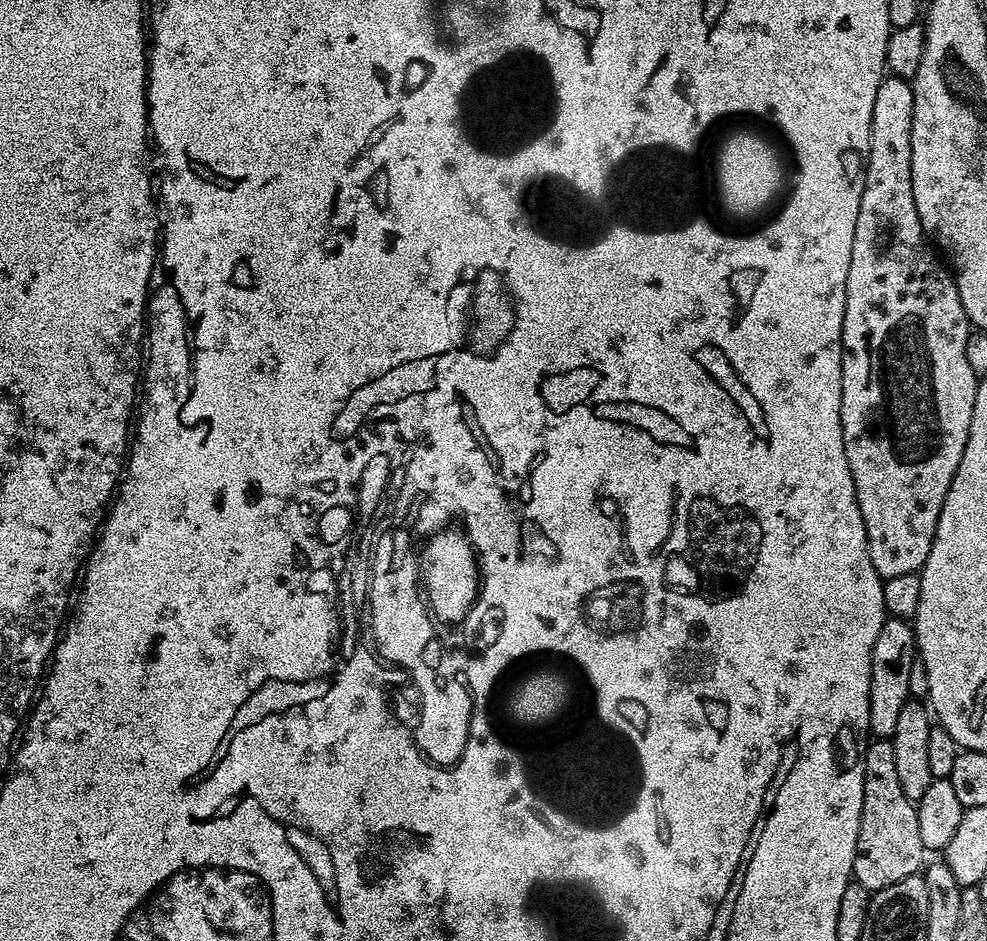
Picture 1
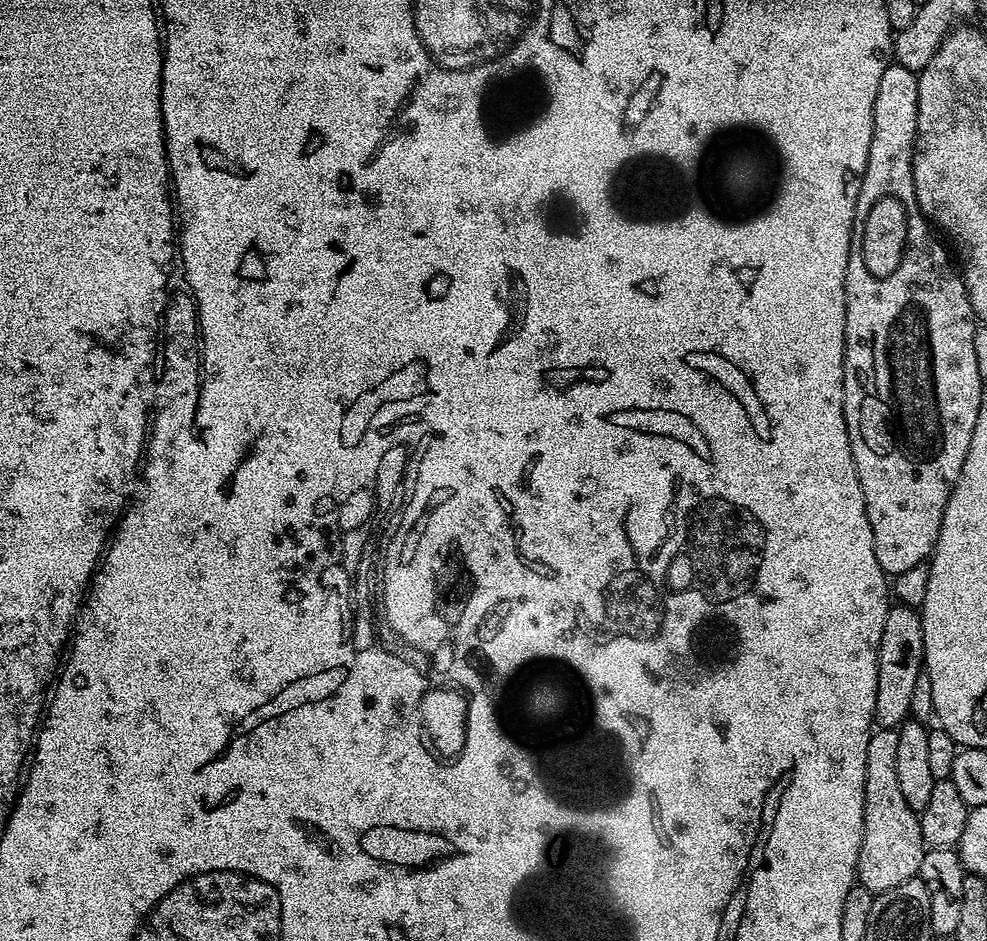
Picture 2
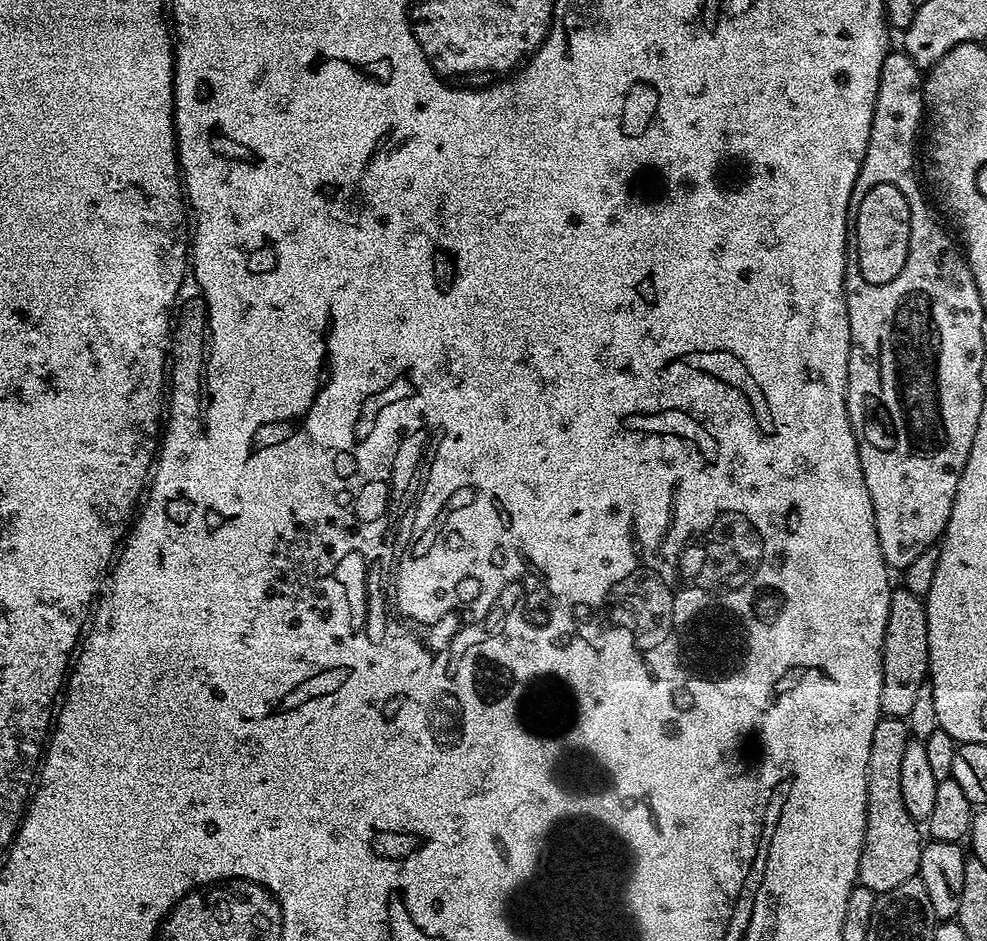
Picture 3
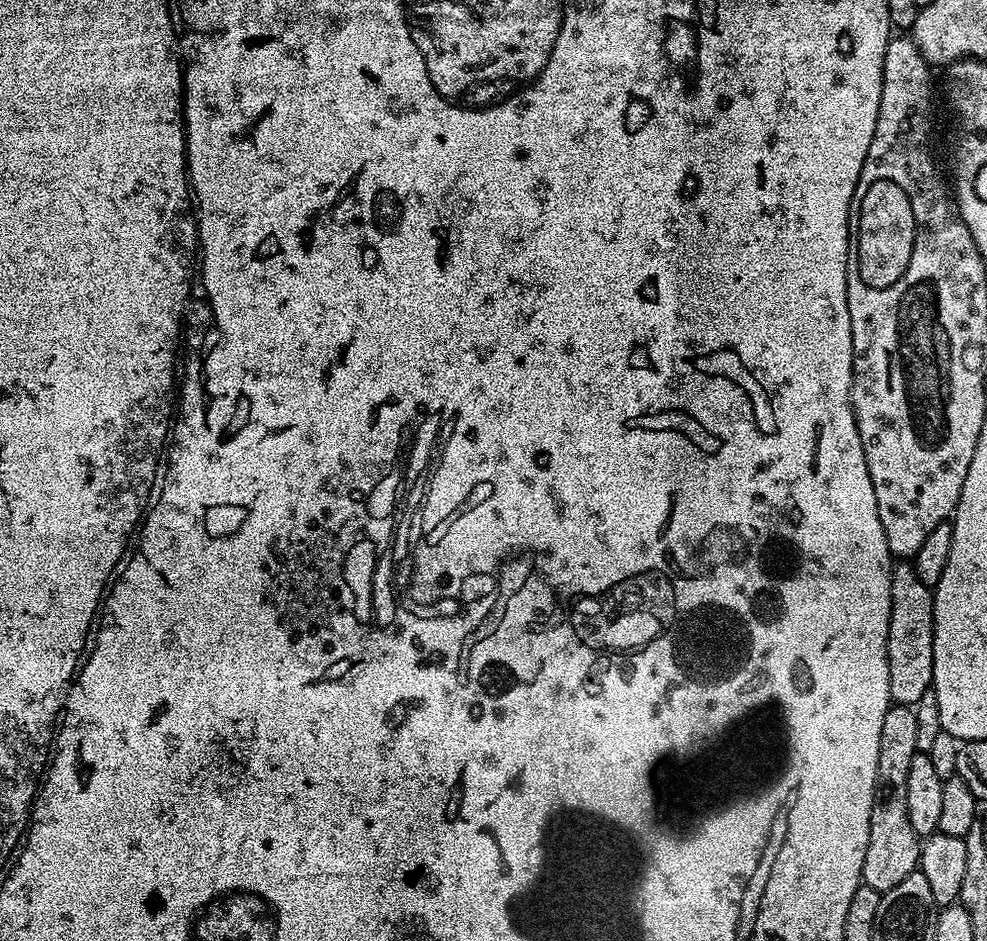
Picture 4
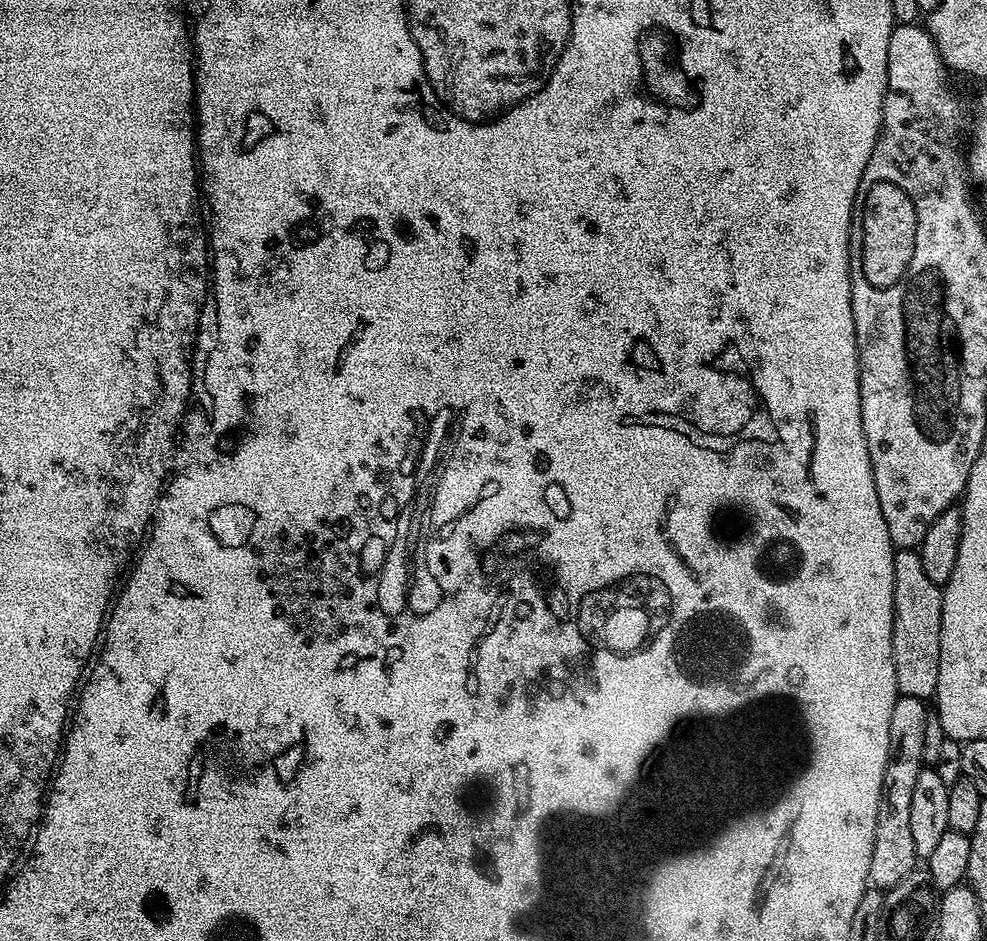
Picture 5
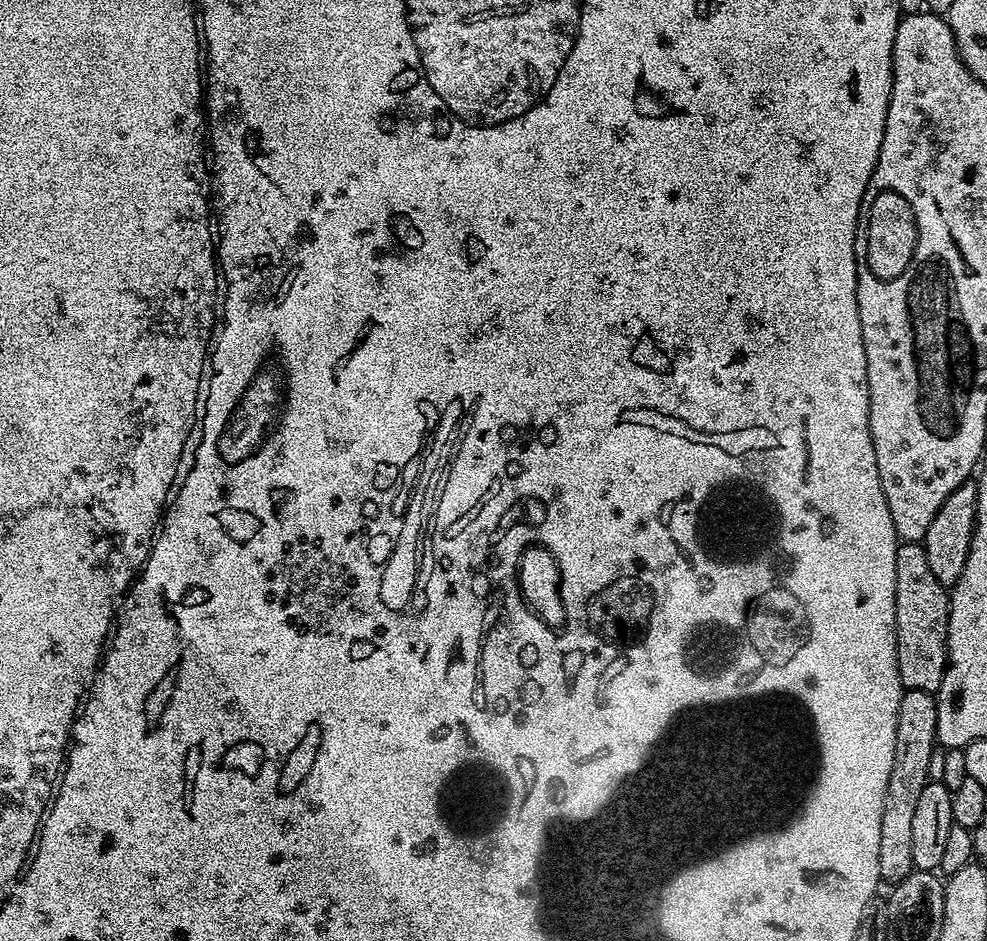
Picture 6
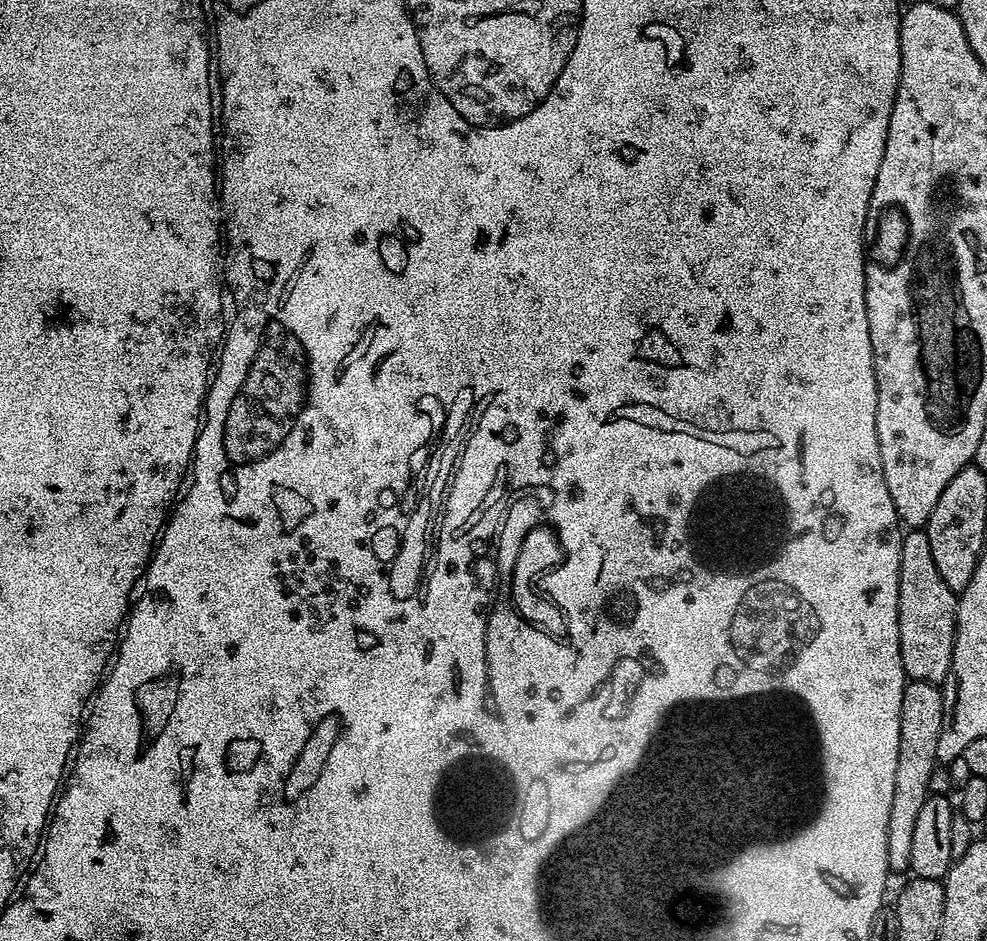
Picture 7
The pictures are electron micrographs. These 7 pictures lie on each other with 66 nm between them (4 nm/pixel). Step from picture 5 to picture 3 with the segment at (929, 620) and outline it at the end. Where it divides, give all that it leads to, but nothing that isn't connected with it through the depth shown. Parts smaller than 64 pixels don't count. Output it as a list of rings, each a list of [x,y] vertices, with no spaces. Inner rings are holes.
[[[897,587],[890,598],[890,614],[886,618],[884,657],[882,658],[882,694],[880,711],[884,716],[906,718],[913,709],[917,691],[929,679],[928,623],[924,600],[909,588]]]

